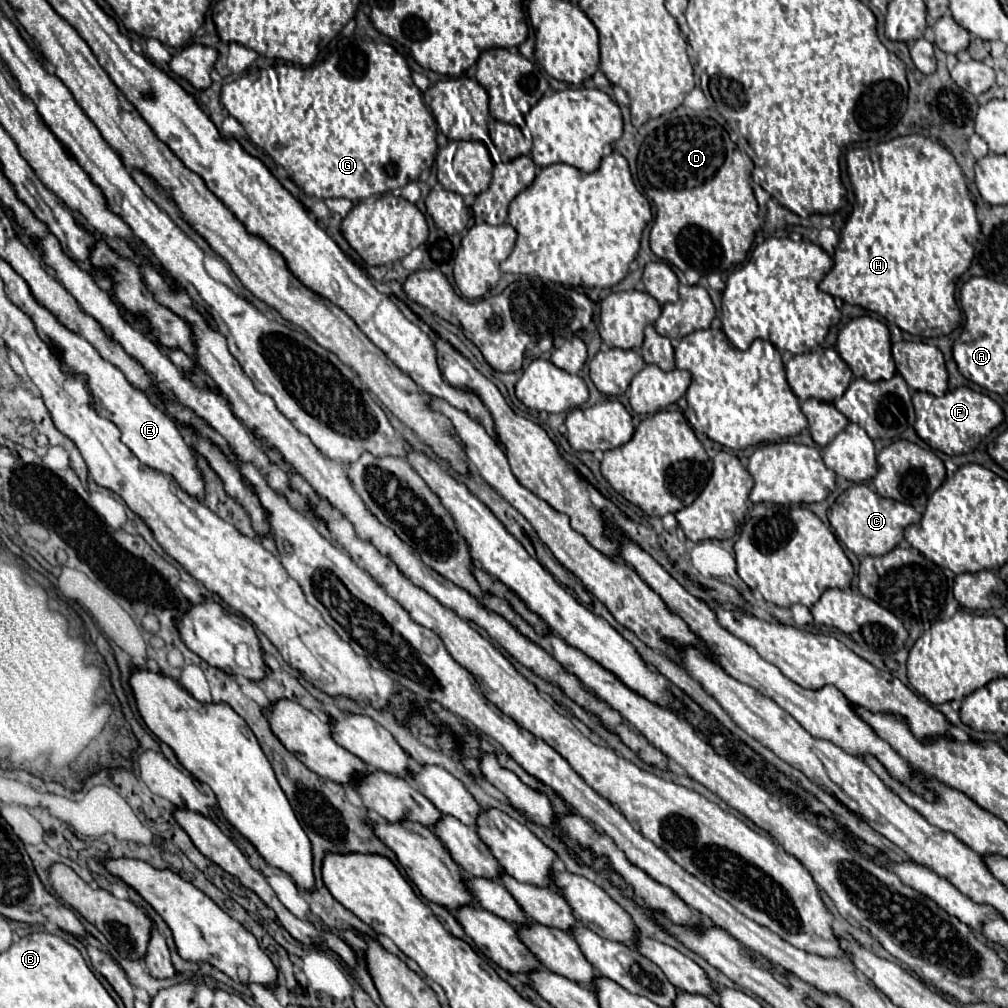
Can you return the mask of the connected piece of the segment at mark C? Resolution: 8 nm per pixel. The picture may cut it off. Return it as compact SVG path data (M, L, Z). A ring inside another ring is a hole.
M854 484L842 492L828 512L830 526L848 550L856 556L882 556L904 538L904 528L920 522L920 514L910 506L890 498L882 498L866 484Z

